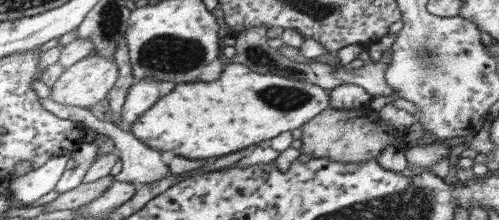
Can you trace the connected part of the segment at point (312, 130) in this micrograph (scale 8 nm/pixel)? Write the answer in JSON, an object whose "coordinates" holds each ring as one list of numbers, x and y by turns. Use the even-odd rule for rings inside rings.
{"coordinates":[[363,105,357,109,333,109,331,107,320,111,315,117,306,121,302,126,300,153,307,153,312,158,324,157,331,161,343,163,359,163,360,161,373,161,387,147,393,145,398,151,405,150,402,139,405,131,399,131,396,127,388,124,376,113]]}

